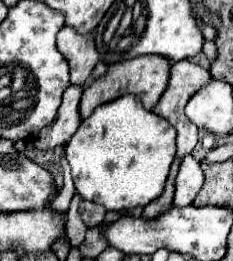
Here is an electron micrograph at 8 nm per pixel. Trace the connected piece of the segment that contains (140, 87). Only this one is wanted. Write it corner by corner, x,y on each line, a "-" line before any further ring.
139,56
139,58
131,58
131,60
125,60
125,62
119,62
119,64
111,64
107,68
105,76
101,76
101,78
93,80
89,86
85,86
81,102
79,102
81,120
89,118
97,106
101,106
105,102
111,102
111,100
119,98
121,94
139,96
143,106
147,110
151,110
159,102
163,90
167,88
169,68
171,68
171,62
167,58
163,58
163,56

